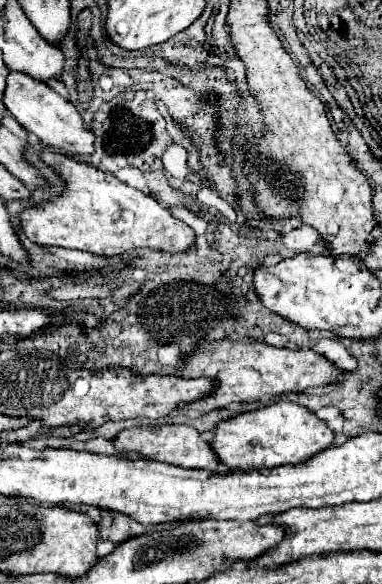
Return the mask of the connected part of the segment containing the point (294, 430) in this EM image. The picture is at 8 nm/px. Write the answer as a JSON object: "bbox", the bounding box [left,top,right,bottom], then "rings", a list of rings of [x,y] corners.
{"bbox":[211,401,335,471],"rings":[[[279,401],[275,405],[221,421],[211,441],[219,461],[225,463],[231,471],[297,465],[311,459],[315,453],[329,449],[333,443],[335,433],[327,427],[327,423],[311,413],[307,407],[291,401]]]}

